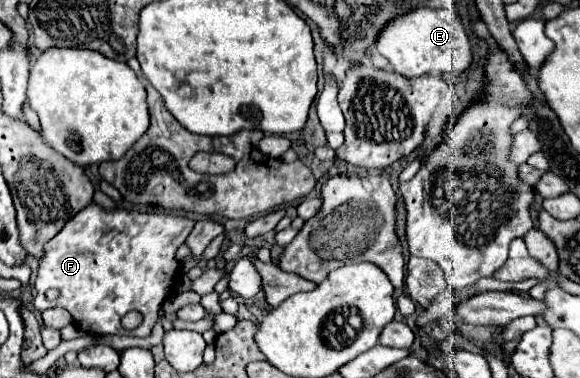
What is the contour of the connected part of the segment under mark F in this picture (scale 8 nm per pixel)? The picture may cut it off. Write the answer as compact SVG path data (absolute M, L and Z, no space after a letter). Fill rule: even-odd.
M90 203L90 207L84 207L66 227L46 243L44 257L40 261L38 277L36 277L36 291L34 307L38 311L44 311L48 307L62 307L70 311L76 327L90 333L90 335L134 335L134 337L150 337L152 327L158 319L158 307L160 303L176 289L180 263L174 259L176 249L186 241L194 227L192 219L186 219L182 215L172 213L138 213L138 211L126 211L116 209L112 213L102 211L96 203ZM56 291L58 295L54 299L48 299L46 293ZM128 311L140 311L144 315L144 321L138 329L124 329L120 319Z

